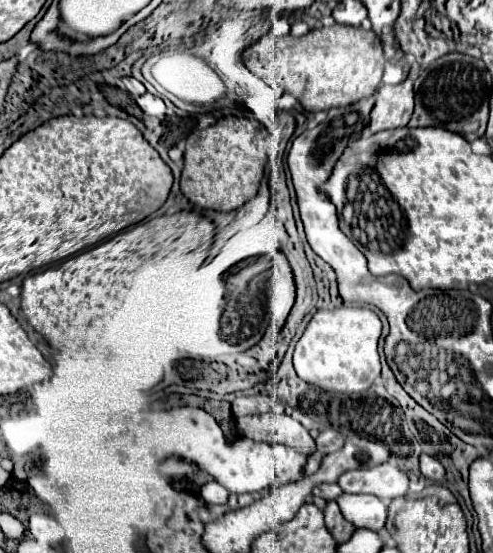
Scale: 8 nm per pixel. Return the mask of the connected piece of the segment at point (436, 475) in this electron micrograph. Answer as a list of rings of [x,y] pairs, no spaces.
[[[428,455],[420,457],[420,471],[422,471],[422,475],[426,479],[430,479],[434,483],[442,483],[444,481],[444,473],[446,473],[442,463],[438,459],[434,459],[434,457],[428,457]]]

